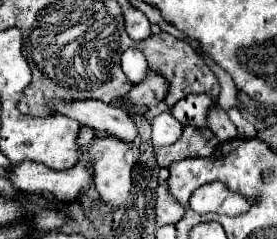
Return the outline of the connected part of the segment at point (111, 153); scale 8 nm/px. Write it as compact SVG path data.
M96 134L88 148L88 158L100 198L112 208L120 208L130 194L132 168L138 160L138 150L112 134Z

